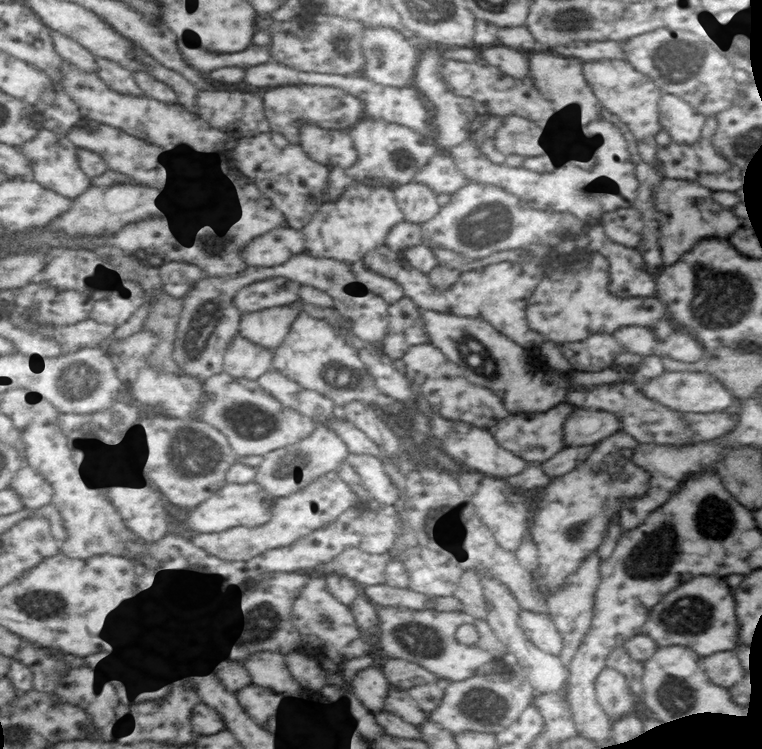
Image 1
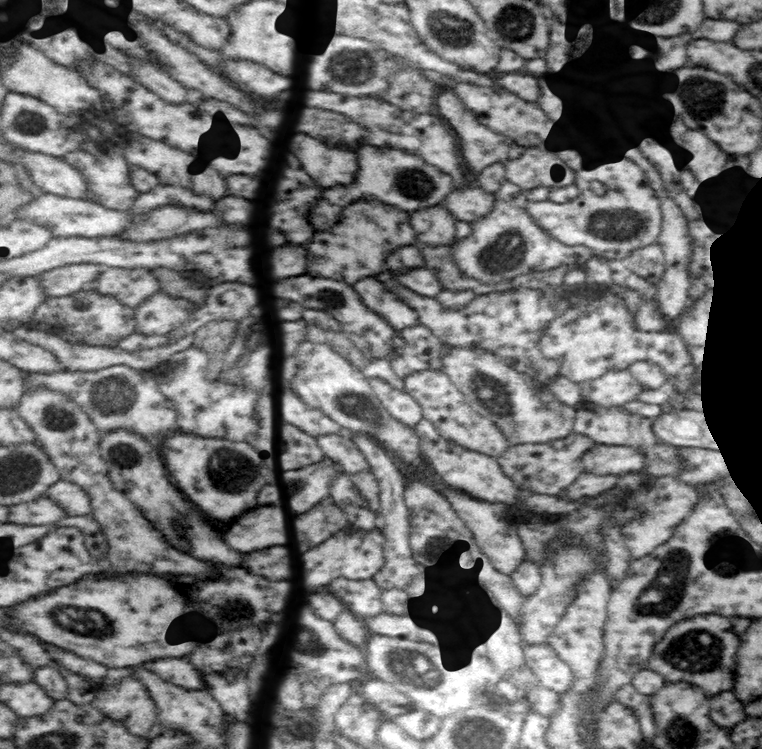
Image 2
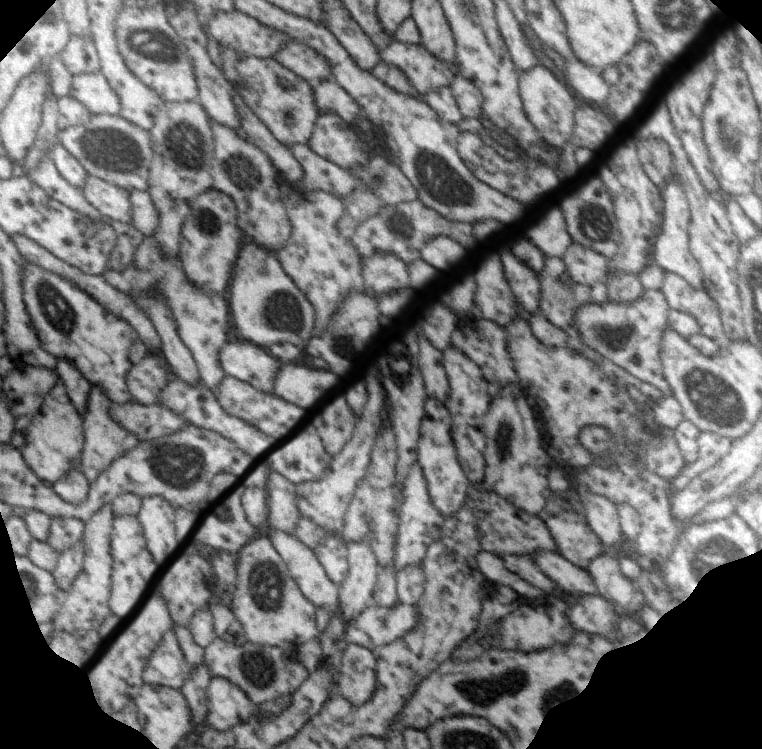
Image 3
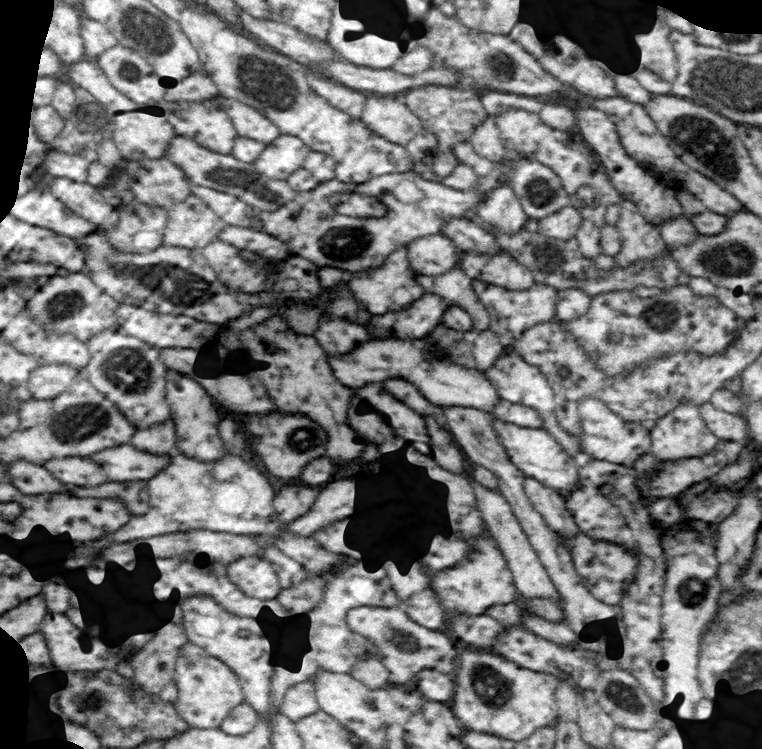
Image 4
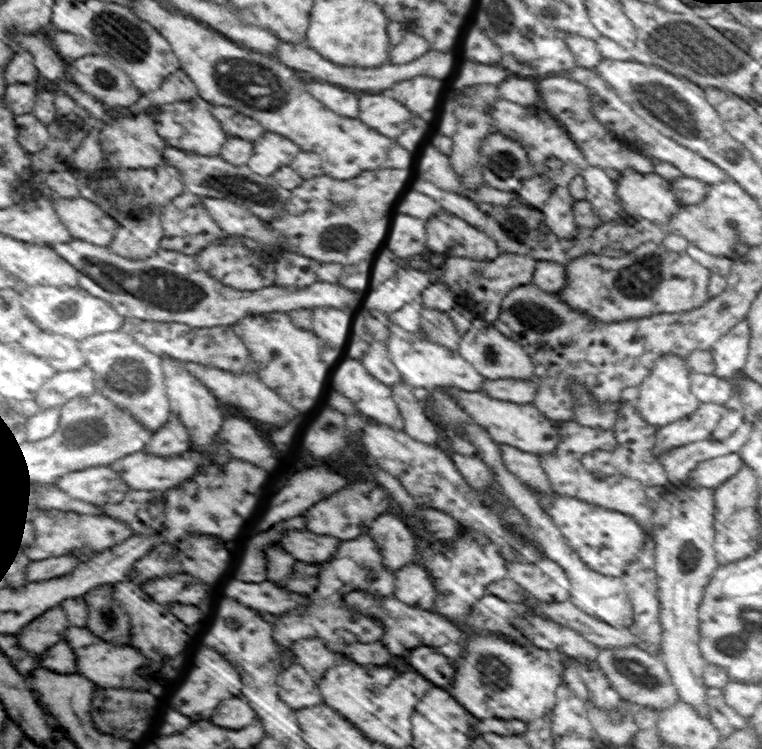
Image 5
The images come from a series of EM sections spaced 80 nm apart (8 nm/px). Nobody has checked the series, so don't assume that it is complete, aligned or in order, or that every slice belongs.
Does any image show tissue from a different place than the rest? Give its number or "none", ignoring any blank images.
none

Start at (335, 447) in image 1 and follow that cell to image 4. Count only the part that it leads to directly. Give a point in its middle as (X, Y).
(344, 499)

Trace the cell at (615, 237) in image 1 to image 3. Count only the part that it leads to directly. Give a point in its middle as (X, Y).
(713, 447)

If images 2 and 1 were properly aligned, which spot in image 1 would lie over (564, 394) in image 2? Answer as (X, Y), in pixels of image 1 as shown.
(554, 361)

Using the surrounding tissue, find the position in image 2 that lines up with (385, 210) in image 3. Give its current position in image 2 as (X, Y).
(249, 323)

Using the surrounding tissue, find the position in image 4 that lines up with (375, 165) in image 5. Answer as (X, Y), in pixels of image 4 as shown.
(385, 169)

